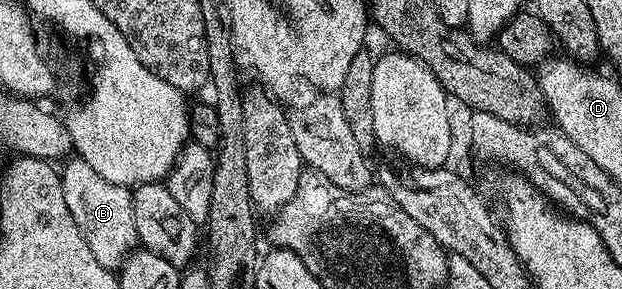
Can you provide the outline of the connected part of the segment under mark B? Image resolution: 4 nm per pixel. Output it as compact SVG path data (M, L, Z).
M70 157L65 164L65 170L63 166L60 171L63 197L67 200L71 216L75 216L75 224L79 224L79 232L83 232L83 240L87 240L87 248L91 248L95 260L99 260L103 268L114 272L120 271L121 265L139 246L130 187L111 184L111 180L103 180L103 176L99 176L99 172L91 168L91 164L87 164L79 157Z

